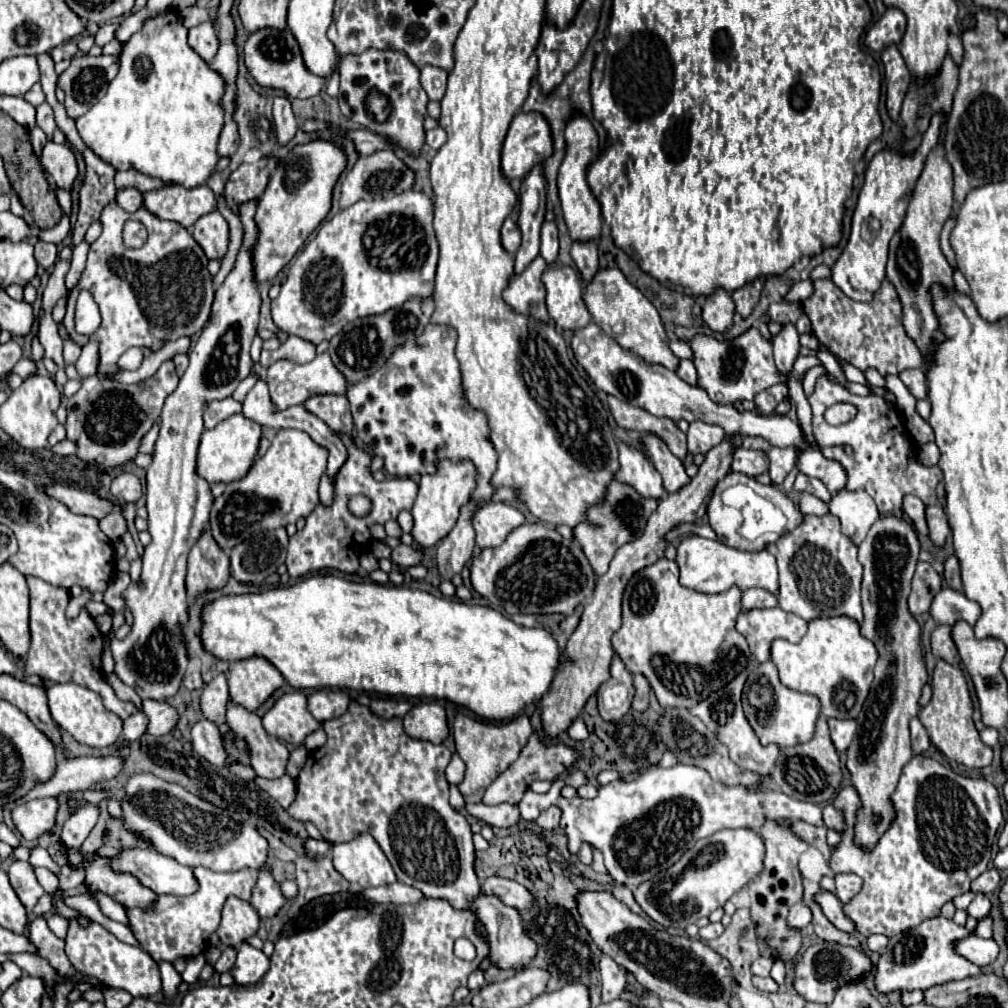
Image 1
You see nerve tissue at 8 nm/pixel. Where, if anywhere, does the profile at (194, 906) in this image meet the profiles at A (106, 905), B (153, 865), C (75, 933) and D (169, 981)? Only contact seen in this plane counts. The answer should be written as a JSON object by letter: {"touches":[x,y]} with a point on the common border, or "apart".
{"A":{"touches":[128,918]},"B":{"touches":[184,895]},"C":{"touches":[149,954]},"D":{"touches":[166,961]}}

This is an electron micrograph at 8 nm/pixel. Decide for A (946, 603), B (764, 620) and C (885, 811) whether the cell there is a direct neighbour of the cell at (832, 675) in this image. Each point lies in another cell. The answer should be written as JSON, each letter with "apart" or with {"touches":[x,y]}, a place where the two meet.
{"A":"apart","B":{"touches":[787,641]},"C":{"touches":[873,669]}}

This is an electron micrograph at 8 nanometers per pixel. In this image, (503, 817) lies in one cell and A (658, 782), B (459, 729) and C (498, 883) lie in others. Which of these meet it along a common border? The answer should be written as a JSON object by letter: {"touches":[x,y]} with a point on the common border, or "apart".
{"A":{"touches":[519,811]},"B":{"touches":[473,803]},"C":"apart"}

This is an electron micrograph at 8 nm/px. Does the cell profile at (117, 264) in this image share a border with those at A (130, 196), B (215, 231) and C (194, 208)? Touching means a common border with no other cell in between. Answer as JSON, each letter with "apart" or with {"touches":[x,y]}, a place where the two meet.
{"A":{"touches":[127,211]},"B":{"touches":[199,244]},"C":{"touches":[166,219]}}

